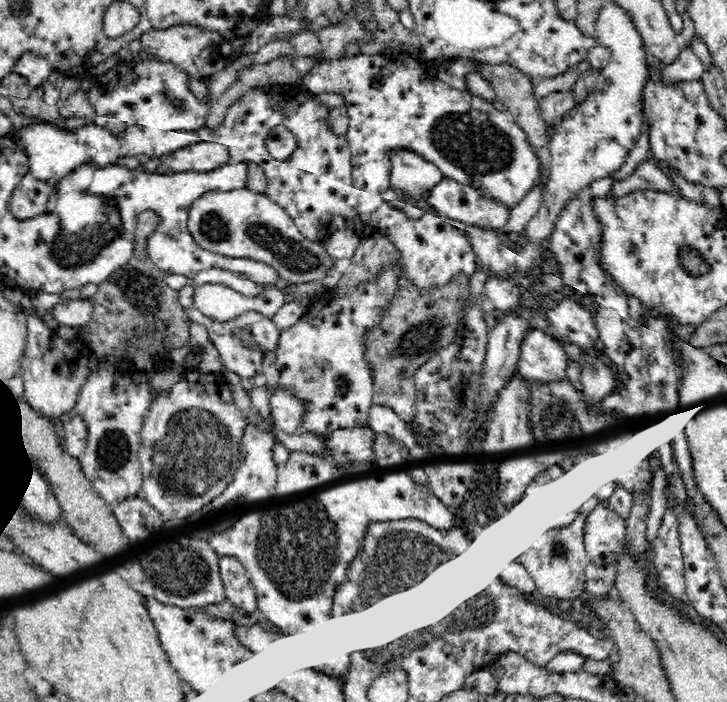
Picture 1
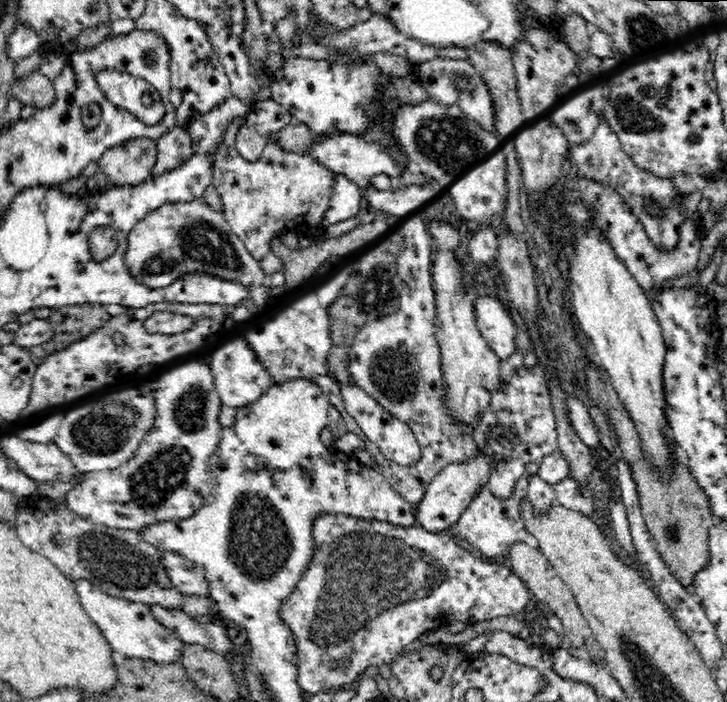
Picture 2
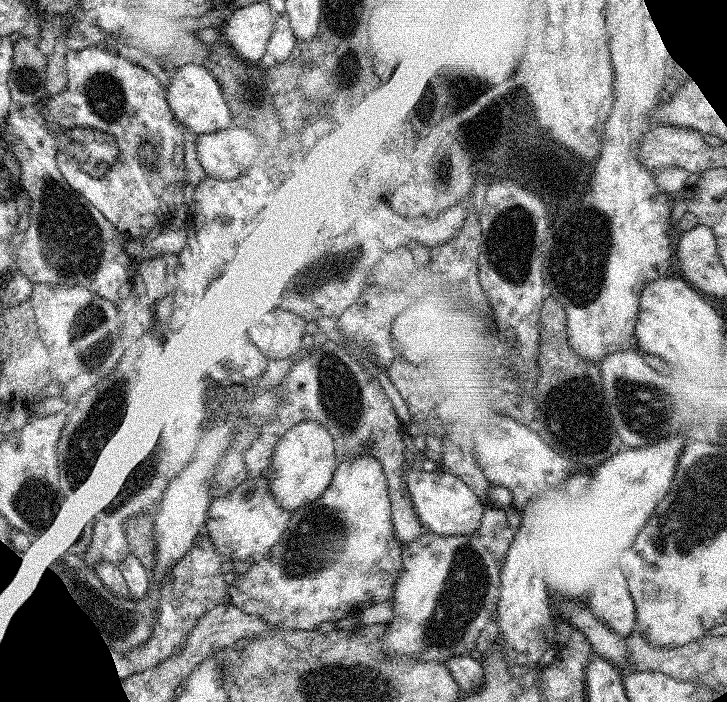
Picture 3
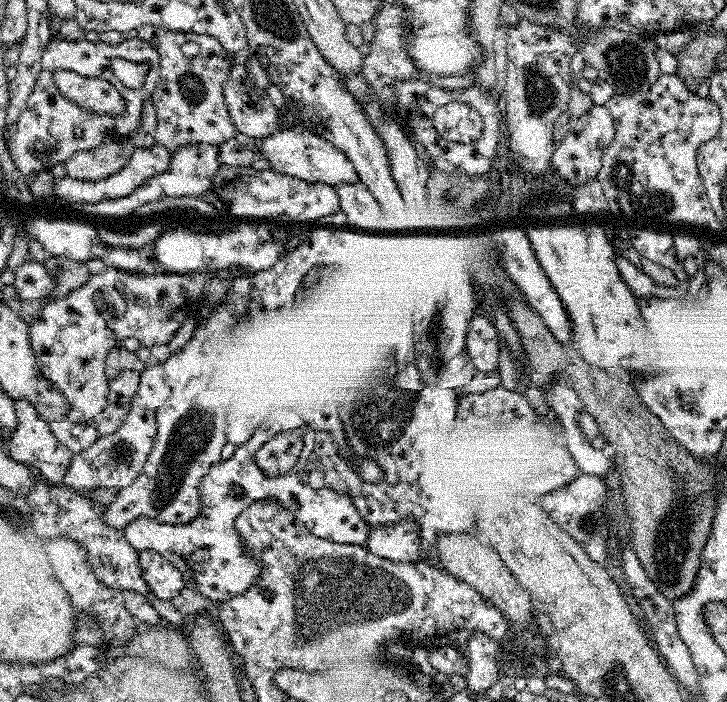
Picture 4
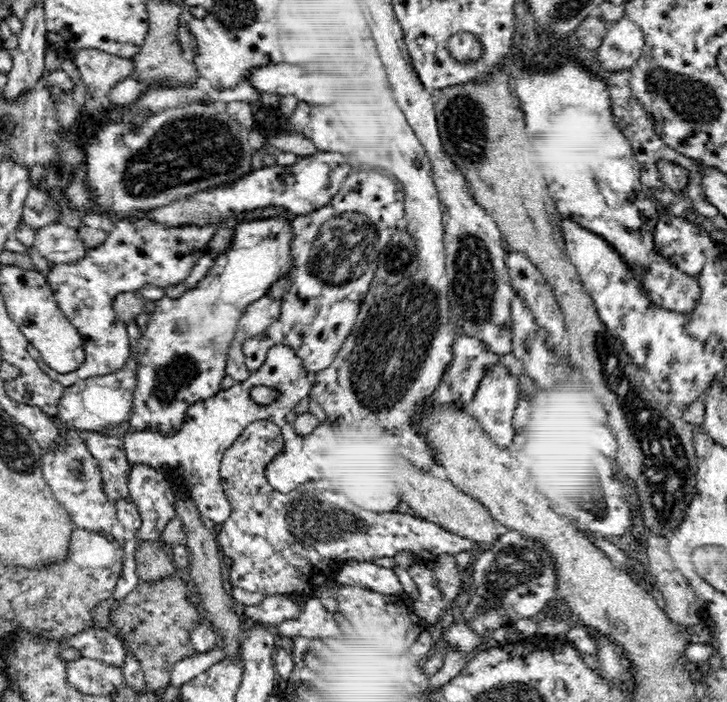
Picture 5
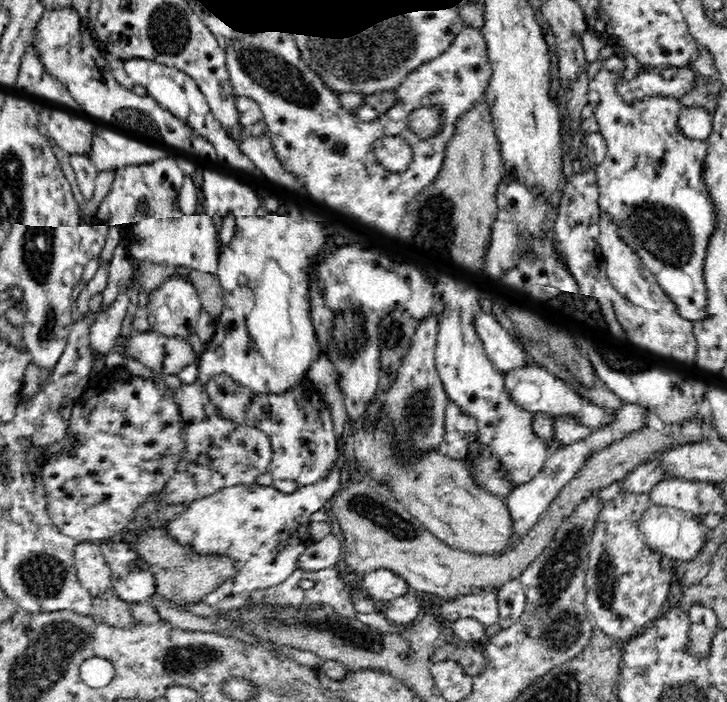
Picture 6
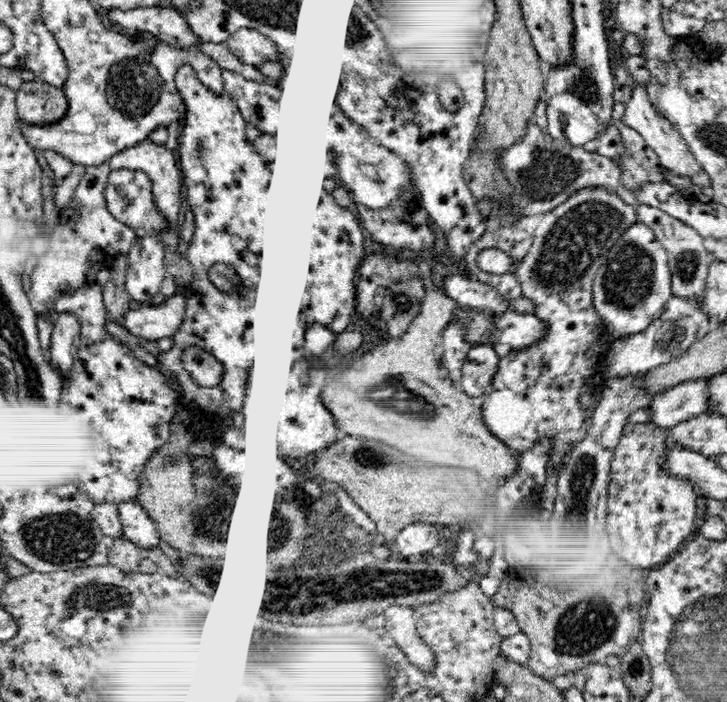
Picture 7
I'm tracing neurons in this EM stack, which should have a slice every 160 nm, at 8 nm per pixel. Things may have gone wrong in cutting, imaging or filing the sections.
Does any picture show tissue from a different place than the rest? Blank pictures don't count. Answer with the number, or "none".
3

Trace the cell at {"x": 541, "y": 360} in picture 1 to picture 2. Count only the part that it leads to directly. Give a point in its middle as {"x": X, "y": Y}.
{"x": 496, "y": 328}

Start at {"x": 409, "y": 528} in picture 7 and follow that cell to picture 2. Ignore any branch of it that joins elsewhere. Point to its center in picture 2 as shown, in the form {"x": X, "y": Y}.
{"x": 450, "y": 495}

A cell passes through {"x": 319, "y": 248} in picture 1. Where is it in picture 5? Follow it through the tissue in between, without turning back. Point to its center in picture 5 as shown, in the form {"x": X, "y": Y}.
{"x": 199, "y": 147}

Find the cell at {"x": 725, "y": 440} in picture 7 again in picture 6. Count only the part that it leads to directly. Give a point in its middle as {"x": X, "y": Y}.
{"x": 700, "y": 499}

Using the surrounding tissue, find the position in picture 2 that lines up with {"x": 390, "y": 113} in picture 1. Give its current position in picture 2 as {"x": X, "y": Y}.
{"x": 358, "y": 119}

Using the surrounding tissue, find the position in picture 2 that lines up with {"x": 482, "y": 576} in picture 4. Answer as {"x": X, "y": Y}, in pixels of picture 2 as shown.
{"x": 507, "y": 548}

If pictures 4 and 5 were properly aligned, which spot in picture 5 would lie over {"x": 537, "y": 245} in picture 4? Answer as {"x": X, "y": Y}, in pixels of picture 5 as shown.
{"x": 564, "y": 194}

